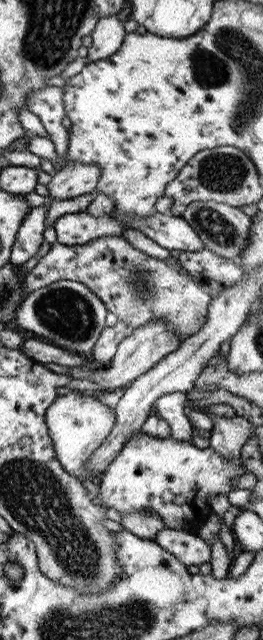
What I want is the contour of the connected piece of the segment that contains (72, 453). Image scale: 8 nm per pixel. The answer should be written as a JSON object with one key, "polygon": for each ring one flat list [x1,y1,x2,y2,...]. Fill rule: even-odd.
{"polygon":[[69,391,58,395,45,409,44,414,47,434,50,436,56,462,81,484,90,479,91,473,86,473,84,465,88,457,103,443,106,436,112,431,115,422,114,408,102,404,96,394]]}

